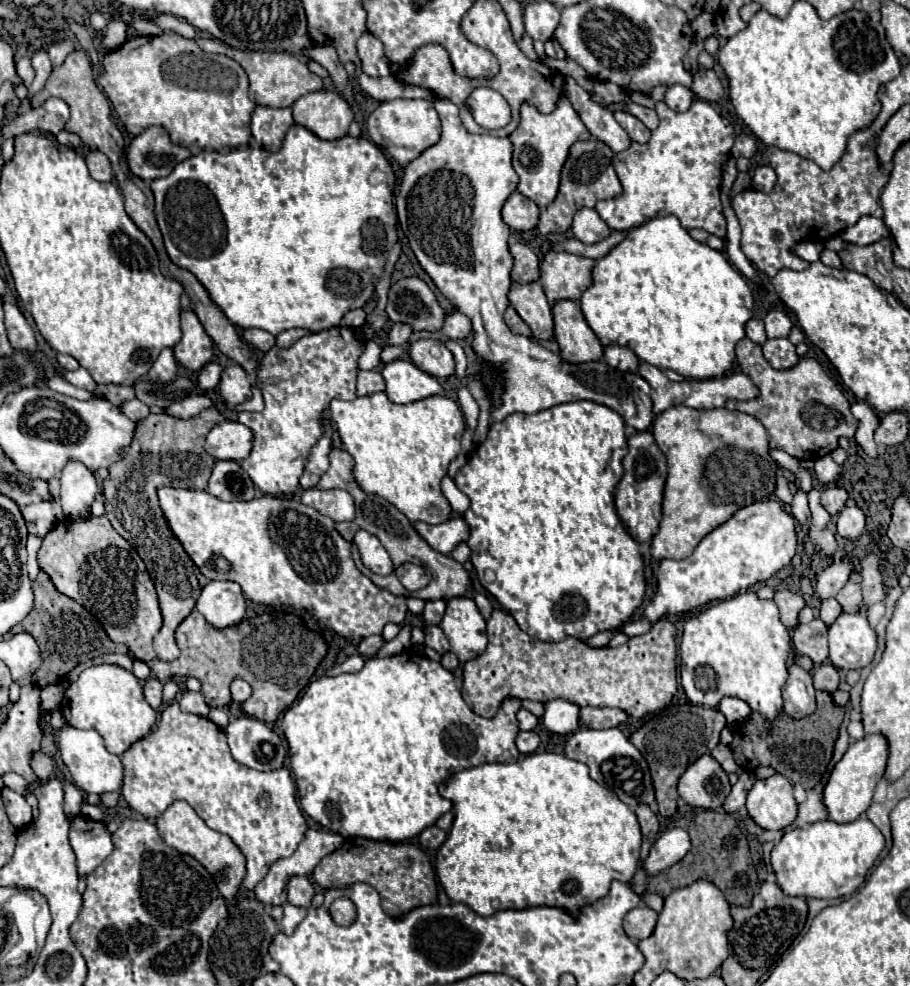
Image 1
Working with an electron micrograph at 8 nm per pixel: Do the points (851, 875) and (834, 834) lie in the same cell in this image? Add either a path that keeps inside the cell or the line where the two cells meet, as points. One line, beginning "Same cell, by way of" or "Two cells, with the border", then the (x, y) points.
Same cell, by way of (840, 868), (842, 852)

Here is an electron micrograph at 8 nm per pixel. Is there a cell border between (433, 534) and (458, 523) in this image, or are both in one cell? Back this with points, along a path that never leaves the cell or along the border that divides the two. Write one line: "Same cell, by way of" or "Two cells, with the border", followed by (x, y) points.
Same cell, by way of (447, 529)

